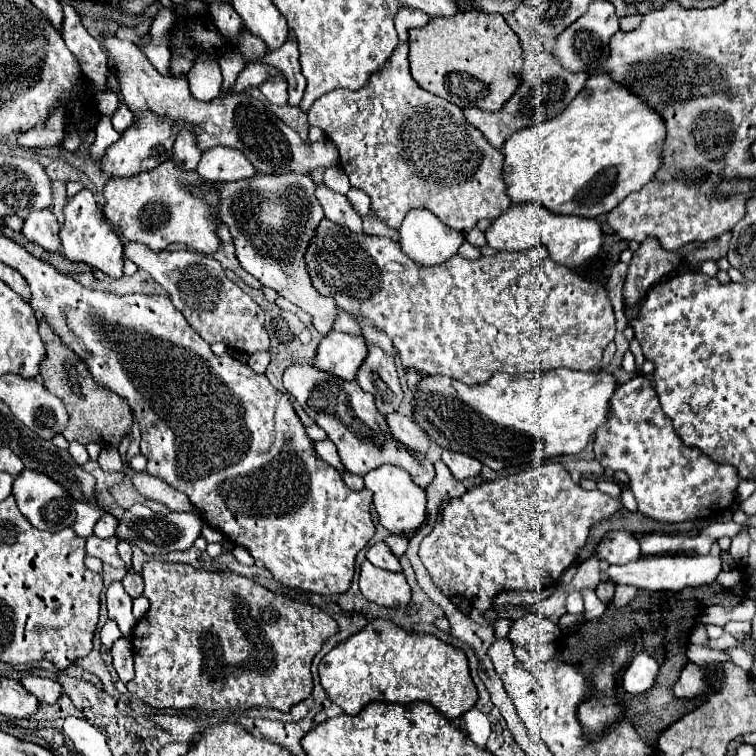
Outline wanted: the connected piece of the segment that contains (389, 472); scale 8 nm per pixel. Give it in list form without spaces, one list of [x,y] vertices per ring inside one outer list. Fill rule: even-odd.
[[[382,465],[364,475],[366,489],[374,493],[374,507],[380,515],[380,523],[392,533],[412,533],[426,517],[426,493],[422,487],[412,483],[410,475],[396,465]]]

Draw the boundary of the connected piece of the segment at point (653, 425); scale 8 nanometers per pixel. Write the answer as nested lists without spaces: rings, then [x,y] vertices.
[[[634,377],[622,383],[612,397],[610,409],[610,421],[596,433],[594,453],[604,469],[622,469],[624,473],[628,473],[630,489],[638,501],[638,511],[642,515],[662,523],[684,523],[696,519],[714,519],[734,503],[736,487],[740,483],[738,471],[728,463],[714,463],[698,447],[686,447],[682,443],[670,423],[670,417],[662,411],[656,389],[652,387],[648,377]]]

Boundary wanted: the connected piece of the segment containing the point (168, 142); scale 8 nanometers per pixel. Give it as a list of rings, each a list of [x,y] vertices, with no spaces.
[[[104,33],[102,47],[108,55],[108,67],[114,69],[114,75],[118,79],[120,97],[126,105],[136,105],[138,117],[136,125],[126,129],[120,139],[106,149],[100,169],[108,177],[130,177],[142,171],[152,171],[154,167],[170,159],[172,145],[182,129],[196,133],[200,151],[206,151],[216,145],[234,147],[242,151],[260,173],[310,173],[314,167],[332,167],[338,163],[338,149],[332,149],[330,139],[320,139],[316,143],[300,143],[298,133],[280,117],[270,113],[268,121],[266,105],[248,93],[224,95],[208,103],[200,103],[192,97],[186,75],[162,77],[134,43]]]

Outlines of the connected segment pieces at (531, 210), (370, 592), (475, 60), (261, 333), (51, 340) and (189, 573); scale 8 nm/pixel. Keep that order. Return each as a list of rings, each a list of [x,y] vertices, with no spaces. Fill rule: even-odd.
[[[526,203],[512,205],[498,219],[494,219],[486,231],[486,241],[496,251],[522,251],[534,245],[544,245],[552,261],[566,267],[578,267],[600,251],[602,229],[598,219],[556,215],[536,203]]]
[[[370,561],[362,563],[360,591],[366,599],[384,607],[406,607],[410,603],[410,587],[406,577],[374,567]]]
[[[468,11],[452,17],[432,17],[426,27],[410,29],[410,71],[414,81],[458,105],[498,111],[516,91],[522,71],[522,47],[502,15]]]
[[[128,243],[124,247],[124,255],[140,269],[150,273],[152,279],[166,289],[174,307],[186,317],[190,327],[194,327],[194,331],[198,331],[204,341],[224,343],[226,347],[250,355],[270,349],[270,339],[264,329],[264,311],[248,293],[244,293],[234,281],[226,277],[224,269],[210,255],[188,251],[156,253],[142,243]]]
[[[40,319],[40,337],[46,347],[46,359],[42,361],[40,377],[44,387],[64,401],[64,407],[70,417],[68,425],[62,431],[66,441],[78,441],[82,445],[92,441],[102,445],[104,443],[118,445],[120,437],[128,433],[132,427],[132,411],[126,405],[126,399],[122,399],[120,395],[114,395],[114,391],[94,381],[94,377],[86,369],[86,363],[82,363],[82,359],[78,359],[78,355],[74,355],[70,347],[66,347],[62,339],[58,339],[54,331],[50,331],[50,325],[46,323],[46,319]]]
[[[148,561],[142,567],[142,579],[144,579],[144,597],[150,601],[148,613],[136,623],[136,633],[132,633],[132,645],[136,653],[136,663],[134,663],[134,679],[126,683],[128,691],[142,699],[146,705],[154,709],[204,709],[204,711],[218,711],[218,709],[252,709],[252,707],[272,707],[278,711],[288,711],[292,705],[304,701],[312,693],[312,673],[310,665],[314,655],[320,651],[324,641],[338,631],[338,623],[324,613],[322,609],[292,601],[286,595],[274,593],[242,575],[234,573],[214,573],[214,571],[204,571],[204,569],[194,569],[192,565],[182,565],[182,563],[166,563],[166,561]]]

